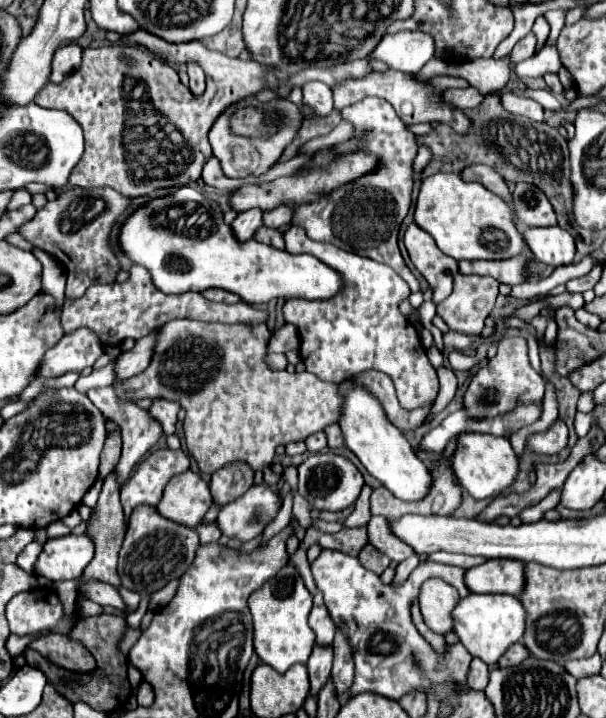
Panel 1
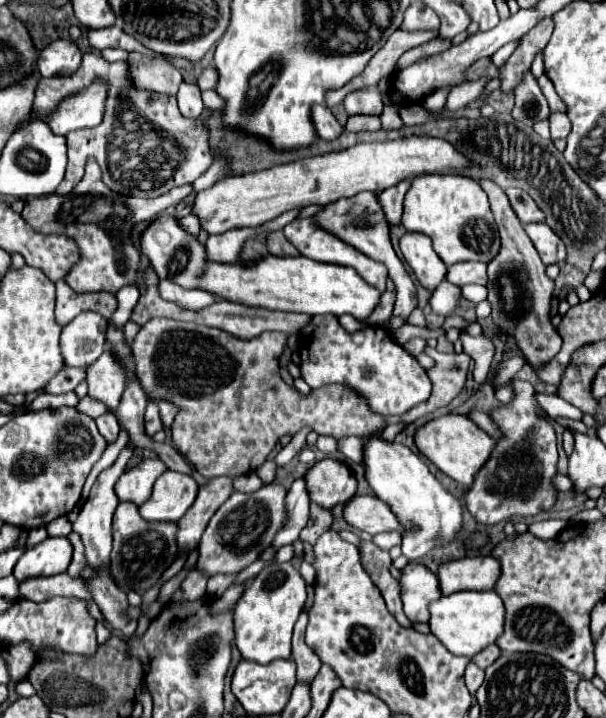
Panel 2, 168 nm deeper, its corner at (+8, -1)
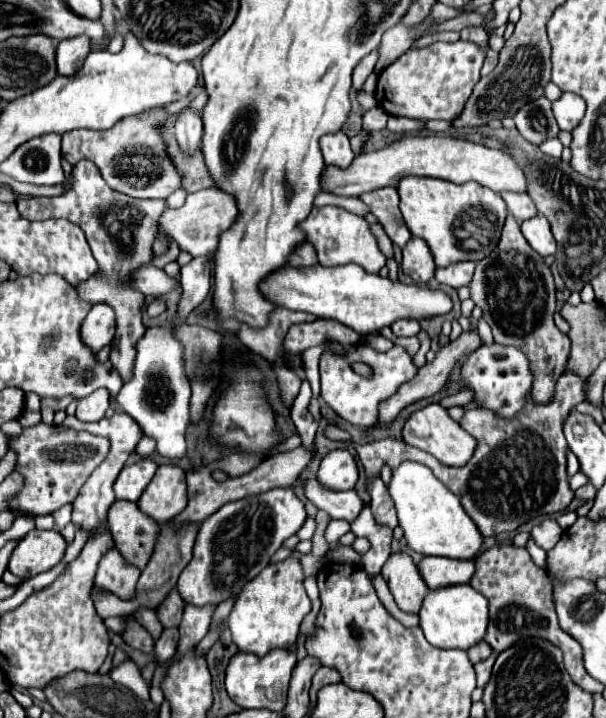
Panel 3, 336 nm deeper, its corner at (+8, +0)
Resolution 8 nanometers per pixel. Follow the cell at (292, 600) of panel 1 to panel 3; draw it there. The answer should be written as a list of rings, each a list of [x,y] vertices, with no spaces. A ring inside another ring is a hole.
[[[290,556],[282,562],[268,564],[260,576],[250,580],[238,594],[238,600],[228,616],[232,640],[242,652],[266,656],[274,648],[290,648],[296,642],[298,628],[310,612],[310,598],[302,586],[304,574],[298,558]]]

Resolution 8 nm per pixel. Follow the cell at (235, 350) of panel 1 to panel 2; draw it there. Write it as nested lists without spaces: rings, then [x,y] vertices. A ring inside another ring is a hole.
[[[150,319],[146,325],[142,325],[142,329],[138,331],[138,335],[134,337],[132,341],[132,359],[136,363],[136,375],[138,375],[138,381],[142,383],[144,391],[150,395],[154,393],[154,397],[166,397],[168,401],[174,401],[174,405],[178,405],[178,417],[174,419],[174,425],[172,425],[172,439],[174,439],[174,445],[176,449],[194,465],[194,469],[204,475],[204,477],[240,477],[240,475],[246,475],[246,473],[252,473],[256,471],[268,457],[268,453],[274,449],[274,445],[278,443],[278,439],[282,435],[294,435],[298,433],[304,425],[310,425],[318,435],[330,435],[334,439],[342,439],[342,437],[350,437],[350,435],[356,435],[356,437],[362,437],[362,435],[370,435],[374,429],[382,427],[384,425],[384,417],[374,417],[368,409],[366,409],[366,403],[364,401],[358,401],[354,397],[354,393],[346,391],[346,387],[340,387],[340,385],[324,385],[322,389],[316,389],[316,391],[310,391],[310,395],[302,395],[298,389],[294,387],[288,387],[282,377],[280,377],[280,367],[278,367],[278,359],[284,351],[288,343],[288,335],[286,333],[262,333],[262,337],[256,337],[254,341],[242,341],[222,329],[214,329],[214,327],[206,327],[206,325],[196,325],[196,323],[182,323],[182,321],[172,321],[172,319]]]

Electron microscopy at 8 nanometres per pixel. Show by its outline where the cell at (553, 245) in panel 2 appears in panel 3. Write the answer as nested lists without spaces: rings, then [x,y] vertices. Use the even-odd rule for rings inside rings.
[[[534,216],[526,222],[522,222],[522,234],[540,256],[546,258],[546,256],[556,254],[556,240],[554,240],[554,236],[550,232],[550,224],[544,216]]]

